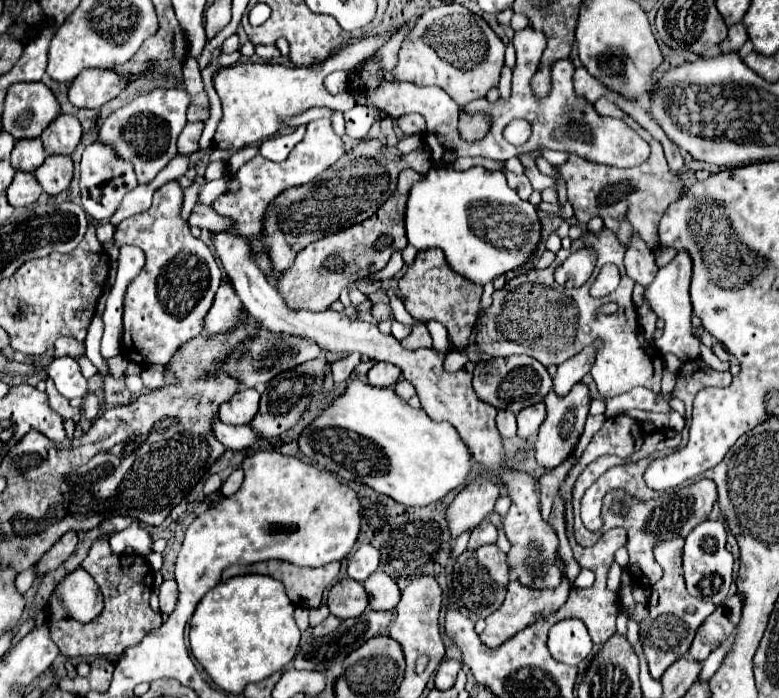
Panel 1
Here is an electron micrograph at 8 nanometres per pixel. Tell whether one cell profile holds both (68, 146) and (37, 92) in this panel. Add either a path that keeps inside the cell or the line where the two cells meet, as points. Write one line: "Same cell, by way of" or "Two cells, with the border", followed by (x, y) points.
Two cells, with the border (40, 138), (41, 134), (47, 129), (47, 126), (50, 126), (51, 122), (54, 122), (55, 118), (58, 118), (61, 113)

